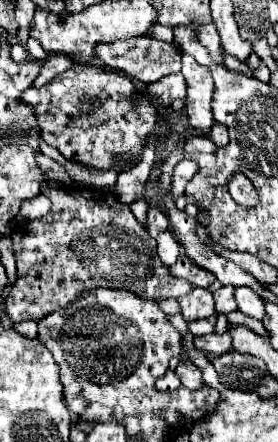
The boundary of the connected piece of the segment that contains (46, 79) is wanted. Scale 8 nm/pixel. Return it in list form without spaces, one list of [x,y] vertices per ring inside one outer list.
[[[49,54],[47,60],[45,60],[45,64],[43,64],[43,68],[41,68],[41,72],[39,72],[39,76],[35,78],[33,86],[39,88],[43,84],[49,84],[55,76],[63,74],[71,66],[73,66],[71,58],[63,58],[63,54]]]

